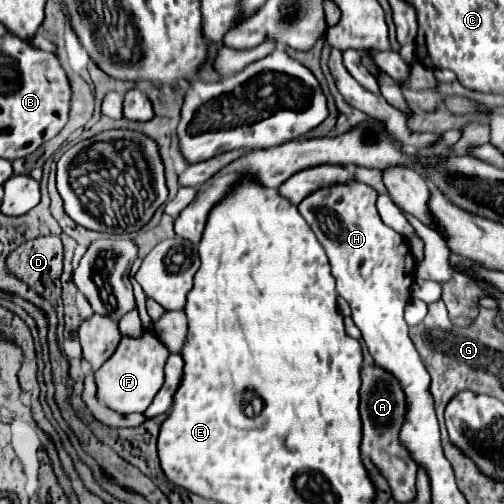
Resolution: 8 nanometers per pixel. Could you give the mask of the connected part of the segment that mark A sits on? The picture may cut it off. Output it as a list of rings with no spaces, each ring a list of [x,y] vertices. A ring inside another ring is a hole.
[[[363,367],[361,371],[361,425],[363,425],[363,439],[361,439],[361,453],[367,455],[373,465],[383,473],[391,487],[391,495],[397,503],[407,503],[415,499],[415,475],[417,465],[403,453],[399,445],[399,425],[403,421],[403,391],[399,389],[399,383],[395,377],[391,377],[387,371],[379,367]]]

